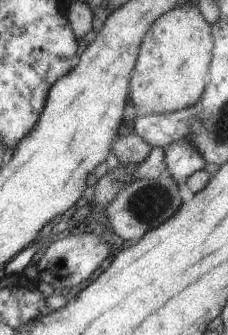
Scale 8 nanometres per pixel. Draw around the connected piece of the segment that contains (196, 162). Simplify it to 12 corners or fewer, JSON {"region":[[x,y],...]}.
{"region":[[186,139],[165,150],[176,184],[204,169],[206,162]]}

